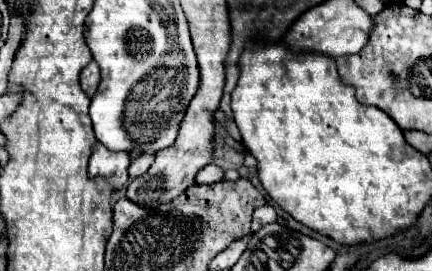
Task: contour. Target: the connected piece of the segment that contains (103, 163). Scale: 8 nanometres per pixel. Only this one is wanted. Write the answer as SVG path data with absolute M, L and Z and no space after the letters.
M95 143L91 159L89 159L89 177L103 177L109 185L117 191L127 183L127 167L129 155L127 153L111 153L105 145Z

